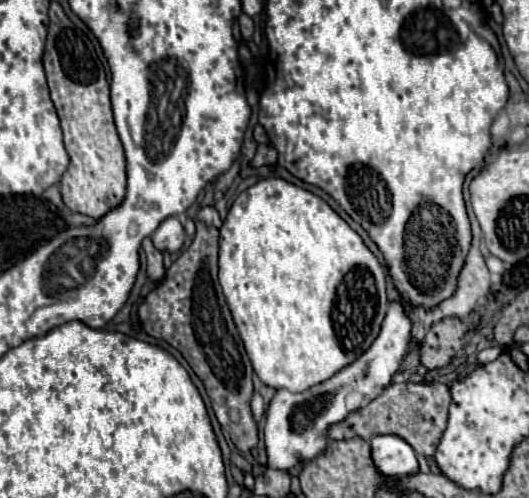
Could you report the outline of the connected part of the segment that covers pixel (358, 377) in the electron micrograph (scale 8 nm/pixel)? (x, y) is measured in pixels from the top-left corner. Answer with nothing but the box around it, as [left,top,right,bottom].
[263,300,413,470]

